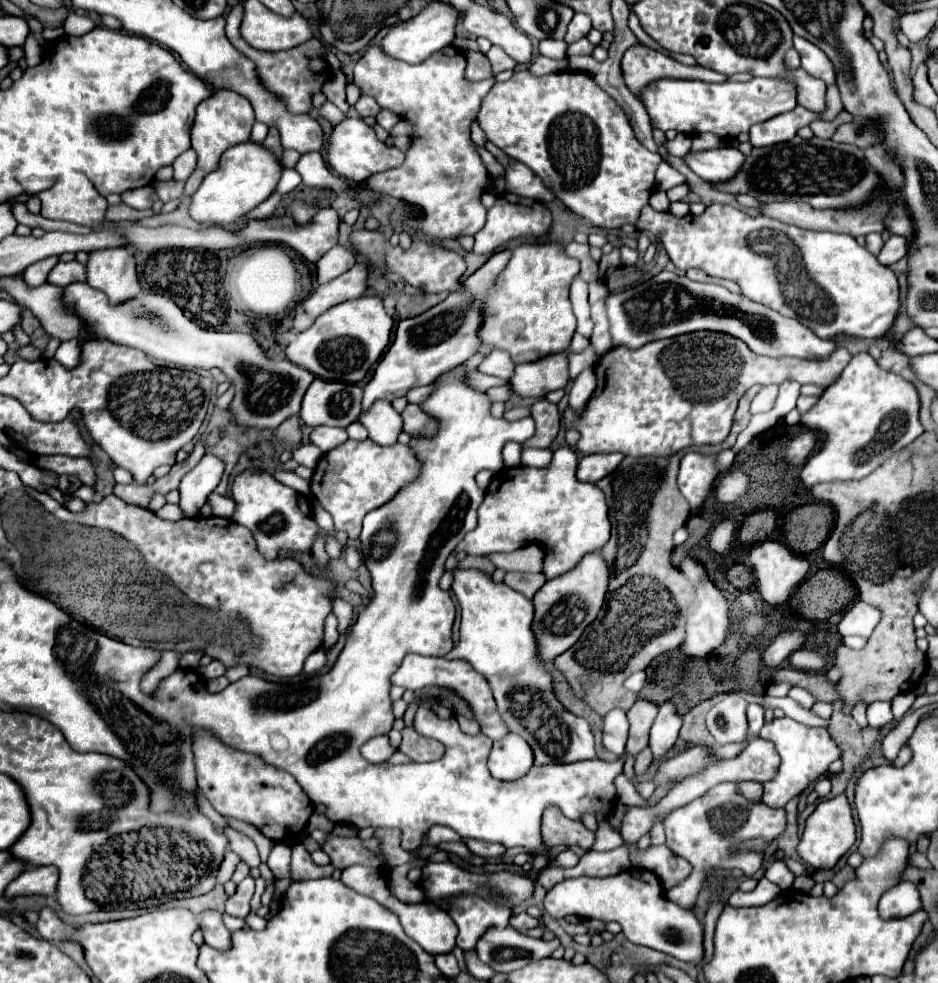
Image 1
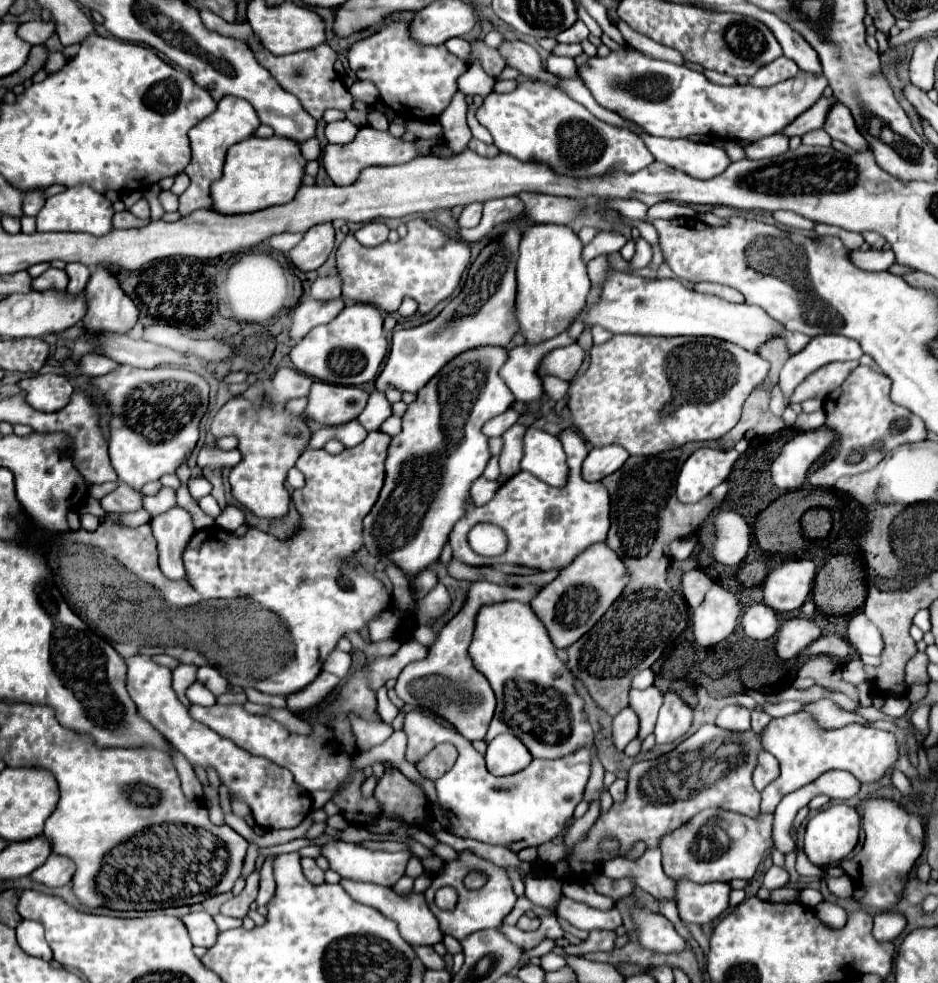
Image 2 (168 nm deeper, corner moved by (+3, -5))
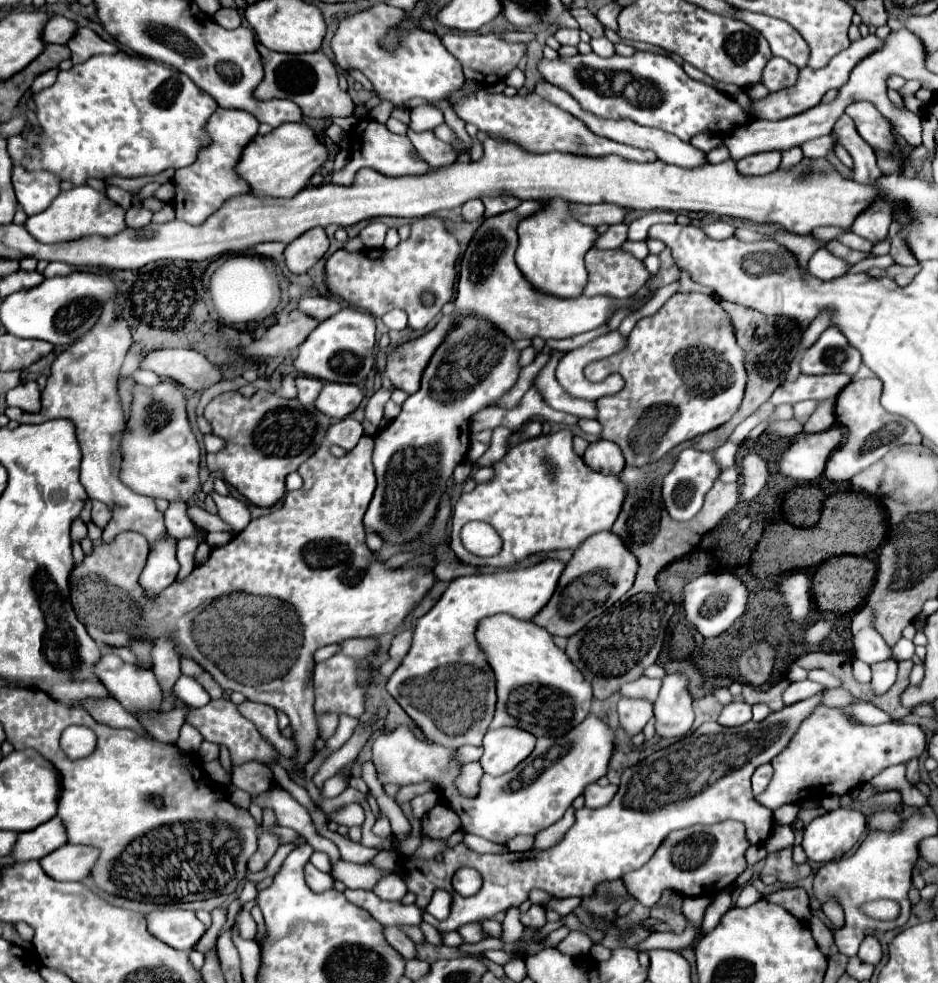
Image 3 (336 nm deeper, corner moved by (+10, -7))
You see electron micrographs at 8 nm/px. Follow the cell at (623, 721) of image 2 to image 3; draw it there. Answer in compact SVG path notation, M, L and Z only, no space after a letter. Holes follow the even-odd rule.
M623 697L617 705L619 711L619 721L621 727L633 737L637 735L645 723L653 717L653 703L645 701L645 699L631 699L631 697Z

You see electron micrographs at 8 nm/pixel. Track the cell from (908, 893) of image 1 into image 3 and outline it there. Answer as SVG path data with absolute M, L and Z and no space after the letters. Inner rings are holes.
M865 937L865 941L861 943L861 949L859 949L859 955L857 955L863 963L869 963L869 965L877 965L881 961L881 945L875 937Z

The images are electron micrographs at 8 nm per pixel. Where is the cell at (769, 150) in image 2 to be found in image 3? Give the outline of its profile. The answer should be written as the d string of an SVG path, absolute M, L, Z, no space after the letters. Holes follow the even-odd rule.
M779 151L755 153L755 155L749 155L741 161L737 161L737 169L739 169L739 173L745 173L745 175L765 175L765 173L771 173L773 169L777 169L779 161L781 161Z

